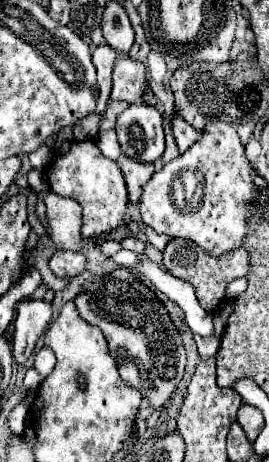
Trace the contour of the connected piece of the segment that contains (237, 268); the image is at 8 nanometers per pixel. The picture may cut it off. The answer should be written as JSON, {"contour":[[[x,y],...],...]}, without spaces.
{"contour":[[[172,239],[166,249],[164,249],[164,267],[170,275],[178,277],[178,279],[184,279],[184,281],[190,281],[196,289],[196,295],[198,295],[198,301],[200,305],[212,313],[220,301],[224,299],[226,295],[226,285],[238,277],[246,277],[248,271],[250,271],[250,257],[248,257],[248,251],[244,251],[242,247],[232,251],[232,255],[228,255],[228,259],[212,259],[212,255],[204,255],[204,251],[200,251],[200,247],[192,241],[186,241],[186,239]]]}

